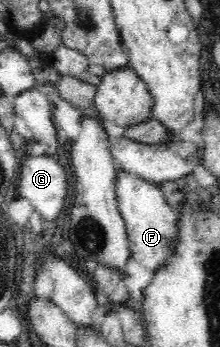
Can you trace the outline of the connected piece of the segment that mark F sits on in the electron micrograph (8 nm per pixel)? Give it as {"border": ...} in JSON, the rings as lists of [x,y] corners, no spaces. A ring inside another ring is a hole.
{"border":[[[120,168],[115,170],[115,201],[123,217],[130,254],[143,268],[155,273],[174,254],[177,212],[171,210],[157,184],[135,178]]]}

